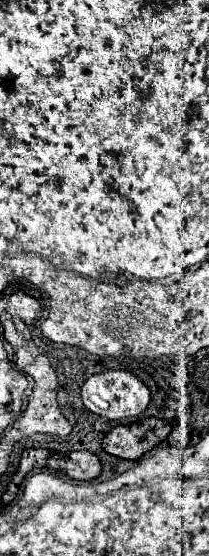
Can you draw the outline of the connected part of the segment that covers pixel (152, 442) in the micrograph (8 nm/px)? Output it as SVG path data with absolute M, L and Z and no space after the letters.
M148 418L144 422L134 422L130 426L112 428L102 448L124 460L138 460L142 454L150 452L154 446L164 442L172 434L172 426L160 418Z

